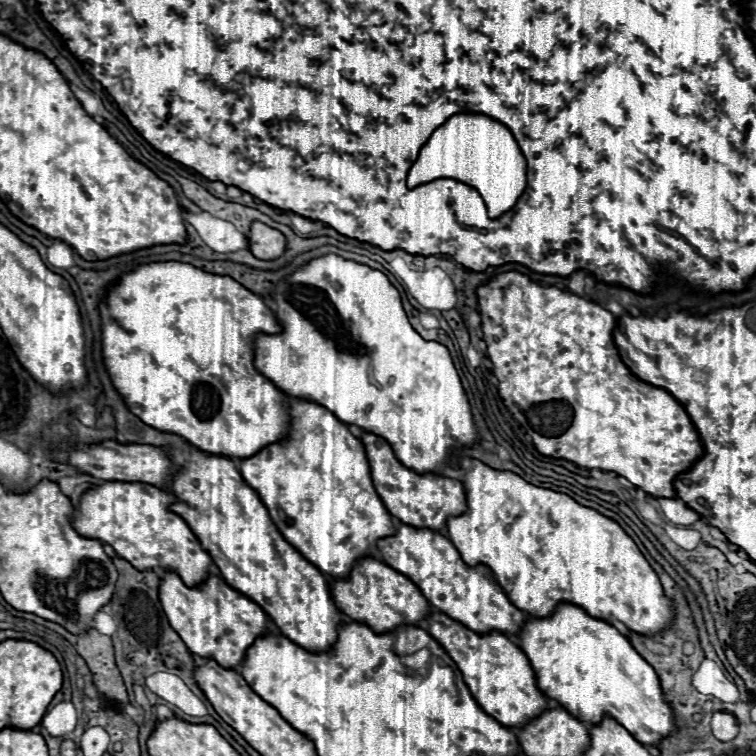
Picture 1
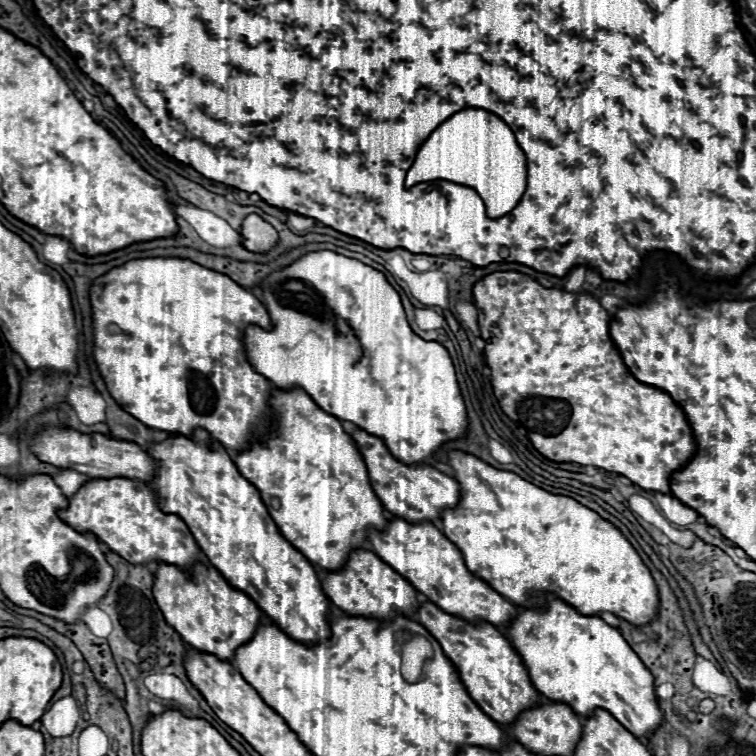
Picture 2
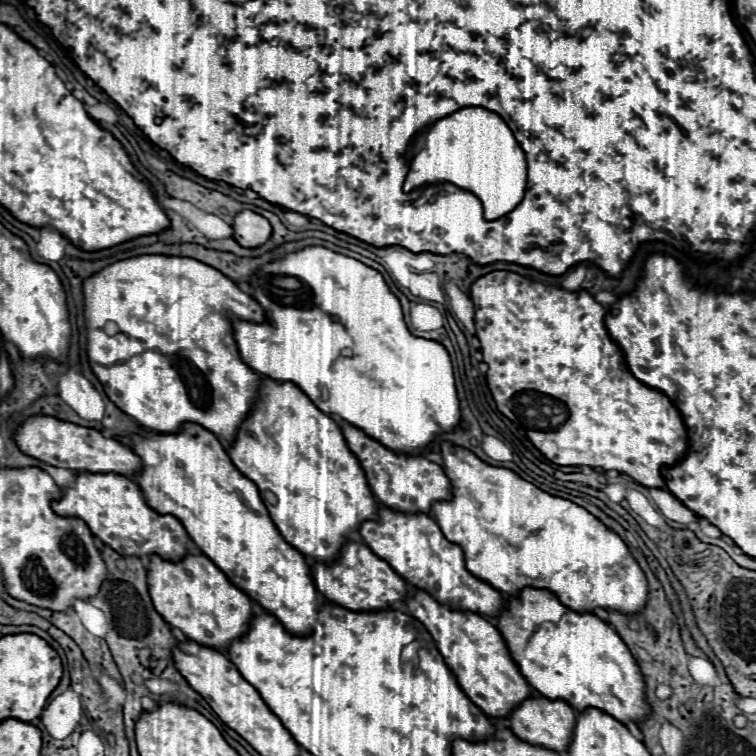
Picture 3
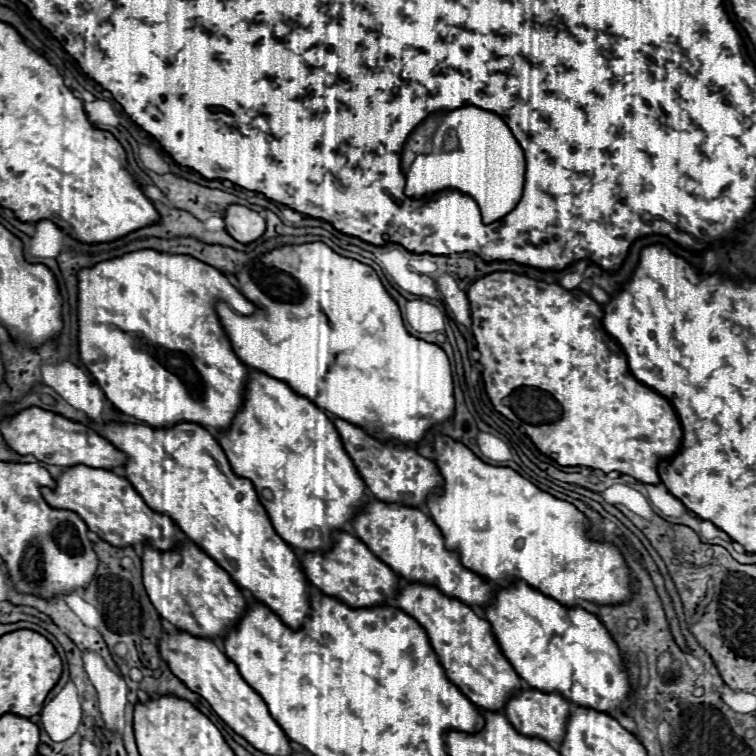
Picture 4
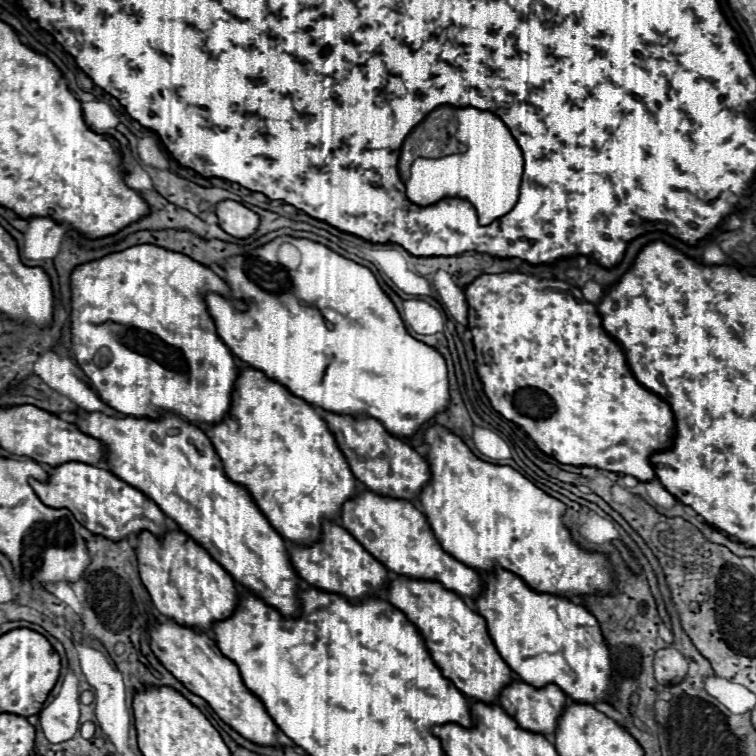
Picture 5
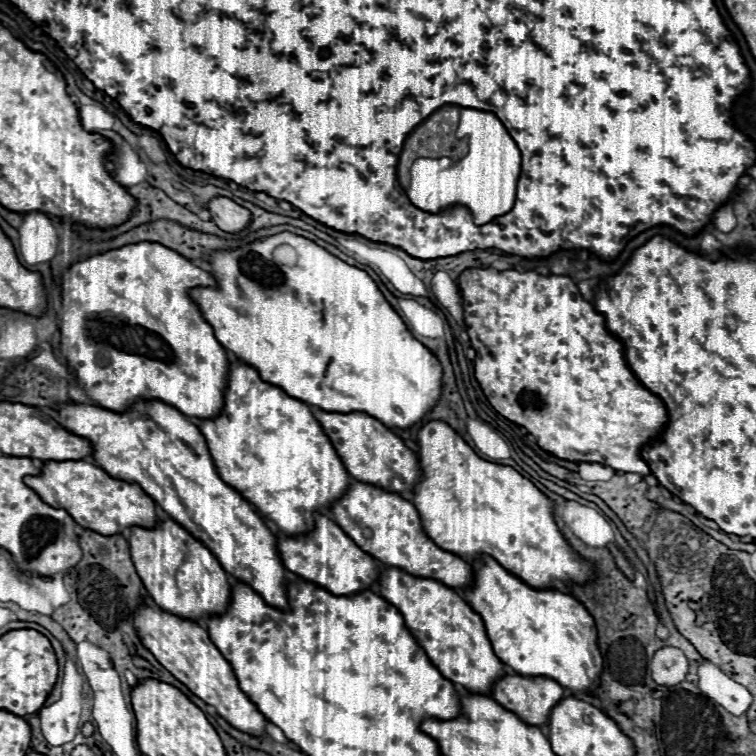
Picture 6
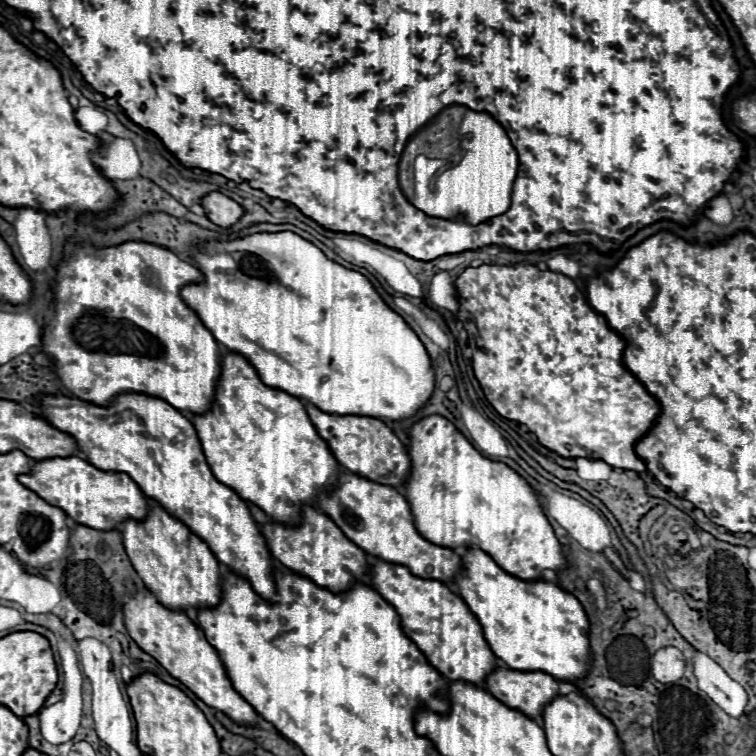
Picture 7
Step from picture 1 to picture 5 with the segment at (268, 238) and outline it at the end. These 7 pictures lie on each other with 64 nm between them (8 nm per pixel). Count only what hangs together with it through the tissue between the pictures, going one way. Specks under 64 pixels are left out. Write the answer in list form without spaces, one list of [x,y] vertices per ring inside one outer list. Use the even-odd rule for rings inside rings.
[[[232,200],[220,202],[216,206],[216,216],[220,228],[234,238],[250,238],[260,228],[260,216]]]

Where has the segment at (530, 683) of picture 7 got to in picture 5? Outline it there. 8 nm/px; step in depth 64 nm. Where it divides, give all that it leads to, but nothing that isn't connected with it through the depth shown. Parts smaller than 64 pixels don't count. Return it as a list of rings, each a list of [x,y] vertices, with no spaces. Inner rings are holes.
[[[512,682],[500,694],[500,706],[516,720],[522,730],[536,734],[554,734],[558,718],[568,704],[566,694],[550,684],[534,688],[524,682]]]

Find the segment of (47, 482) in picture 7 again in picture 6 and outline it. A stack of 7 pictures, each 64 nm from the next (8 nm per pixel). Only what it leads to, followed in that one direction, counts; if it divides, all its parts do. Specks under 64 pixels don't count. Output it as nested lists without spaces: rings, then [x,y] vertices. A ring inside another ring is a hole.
[[[84,460],[66,462],[46,462],[40,476],[26,476],[24,482],[52,508],[64,508],[70,516],[84,528],[94,530],[104,536],[124,534],[134,526],[154,528],[158,524],[156,502],[142,492],[140,486],[112,478],[102,468],[96,468]]]

